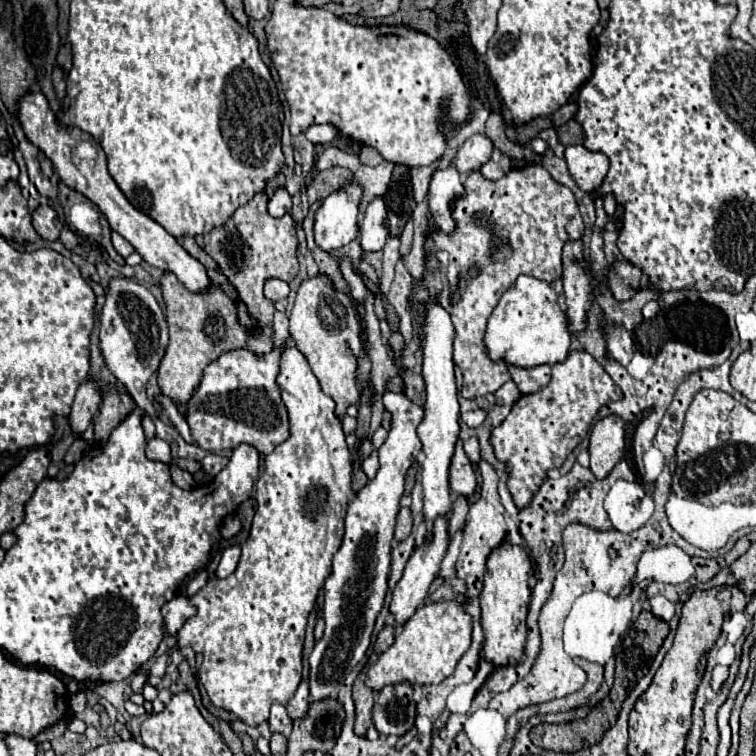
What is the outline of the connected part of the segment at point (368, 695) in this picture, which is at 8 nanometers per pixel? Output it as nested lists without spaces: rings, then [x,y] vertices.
[[[365,670],[357,676],[353,684],[353,700],[355,700],[355,734],[365,736],[371,724],[371,708],[375,702],[375,692],[365,686]]]

